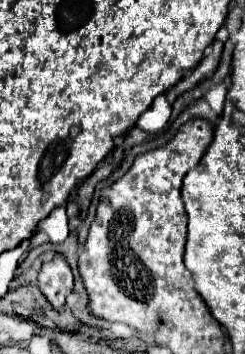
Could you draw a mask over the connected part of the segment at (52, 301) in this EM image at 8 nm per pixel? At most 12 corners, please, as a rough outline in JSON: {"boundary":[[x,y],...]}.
{"boundary":[[61,255],[45,261],[39,289],[55,311],[63,311],[73,289],[67,261]]}

